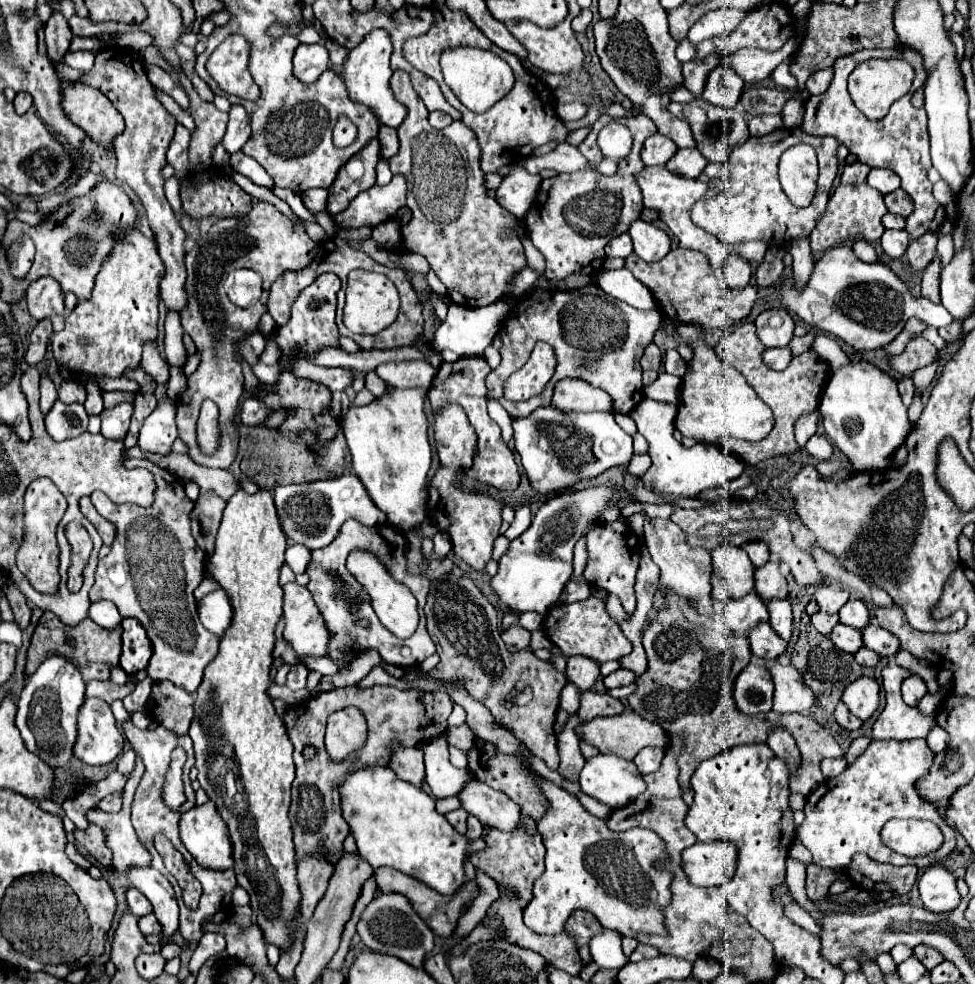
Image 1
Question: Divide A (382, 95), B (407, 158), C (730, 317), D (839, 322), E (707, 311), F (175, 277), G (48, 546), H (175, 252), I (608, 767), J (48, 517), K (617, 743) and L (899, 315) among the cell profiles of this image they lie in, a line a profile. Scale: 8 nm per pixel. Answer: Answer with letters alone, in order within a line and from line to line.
A
B
C E
D L
F H
G J
I
K

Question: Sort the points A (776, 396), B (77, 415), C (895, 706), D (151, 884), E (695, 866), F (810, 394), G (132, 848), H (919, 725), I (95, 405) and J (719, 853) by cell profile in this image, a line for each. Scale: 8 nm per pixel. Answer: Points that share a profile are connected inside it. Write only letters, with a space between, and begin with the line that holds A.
A F
B
C H
D
E J
G
I

